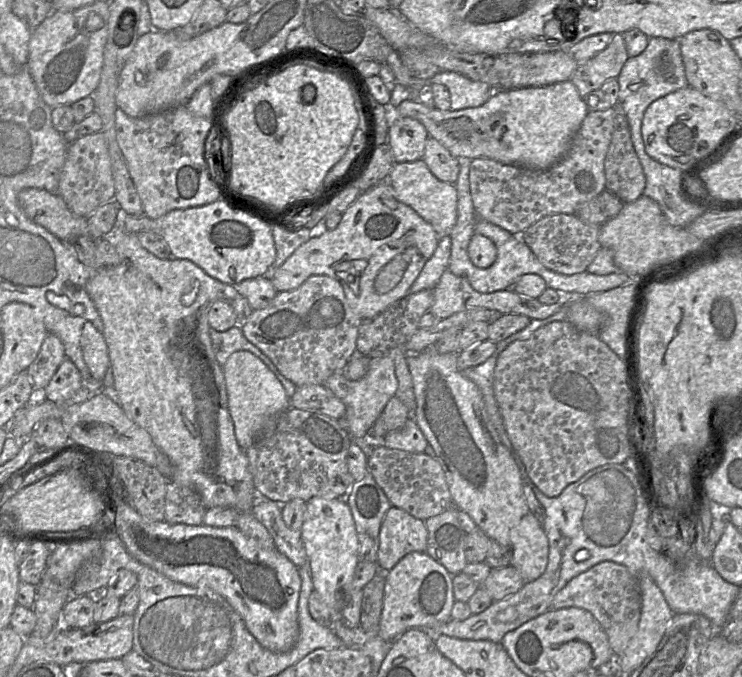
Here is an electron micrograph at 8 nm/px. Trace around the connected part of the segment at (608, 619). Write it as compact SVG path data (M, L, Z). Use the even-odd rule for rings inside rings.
M602 561L572 578L555 595L550 610L578 607L592 613L605 631L614 656L618 656L637 632L641 606L637 576L622 564Z

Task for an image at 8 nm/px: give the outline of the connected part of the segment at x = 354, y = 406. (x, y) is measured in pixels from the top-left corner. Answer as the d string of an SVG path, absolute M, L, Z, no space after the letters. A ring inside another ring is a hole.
M390 356L371 358L366 375L357 381L346 379L342 372L335 372L324 383L345 405L345 415L341 421L352 439L364 437L382 413L387 402L396 394L398 380L394 361Z

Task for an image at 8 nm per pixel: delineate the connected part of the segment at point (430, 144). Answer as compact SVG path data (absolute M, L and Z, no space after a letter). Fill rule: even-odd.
M427 139L423 161L437 179L449 184L456 183L460 171L459 159L454 157L436 139Z

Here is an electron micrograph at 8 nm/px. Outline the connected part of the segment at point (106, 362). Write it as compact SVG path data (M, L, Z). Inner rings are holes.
M86 322L82 328L80 345L91 376L96 383L101 383L110 366L110 359L103 334L91 322Z

